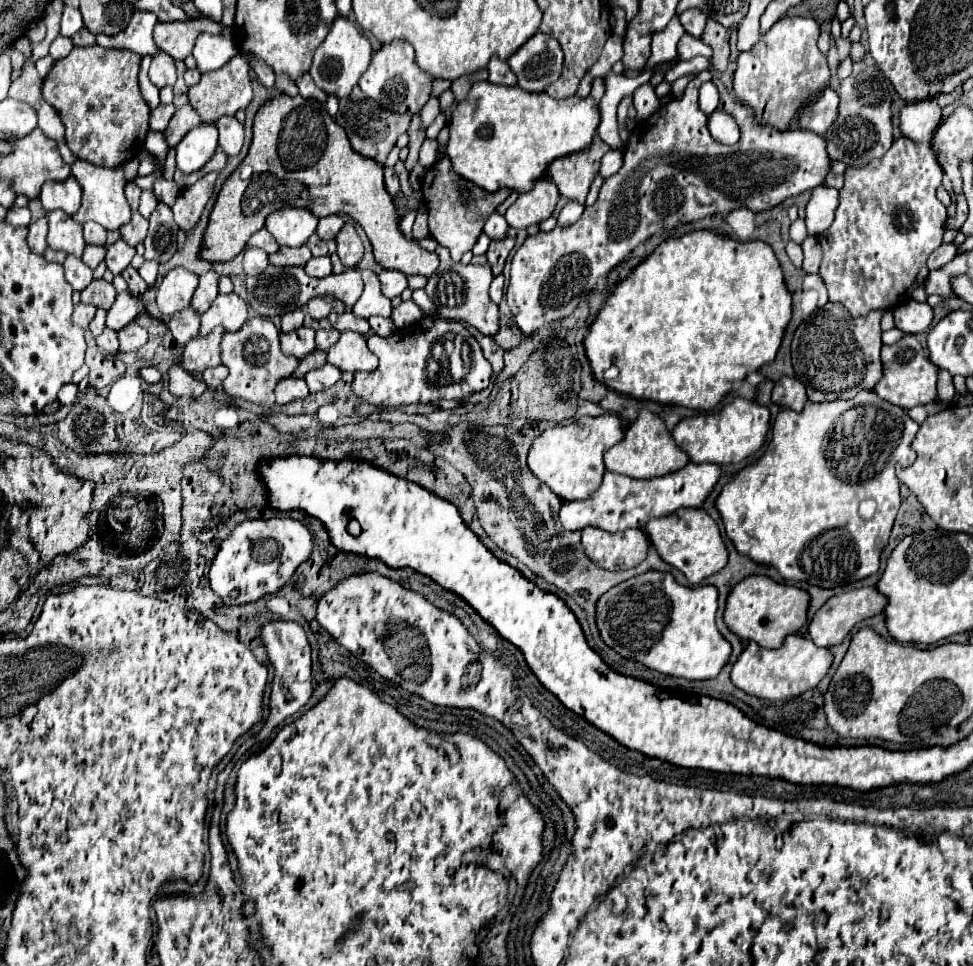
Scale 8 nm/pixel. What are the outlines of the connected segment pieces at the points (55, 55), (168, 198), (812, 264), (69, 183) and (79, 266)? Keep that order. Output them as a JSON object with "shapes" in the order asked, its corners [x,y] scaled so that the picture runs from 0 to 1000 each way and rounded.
{"shapes":[[[[60,36],[60,38],[53,42],[53,47],[51,47],[51,59],[53,59],[55,63],[62,63],[62,61],[66,61],[74,51],[76,51],[74,40],[72,40],[72,38],[66,38],[66,36]]],[[[160,185],[158,187],[158,200],[160,200],[160,204],[166,208],[166,210],[171,210],[171,212],[177,212],[179,210],[179,206],[183,204],[183,192],[179,189],[179,187],[171,187],[171,185]]],[[[830,245],[824,252],[824,258],[826,258],[826,274],[824,274],[824,278],[828,283],[841,283],[841,276],[845,272],[845,258],[843,258],[843,252],[839,249],[839,245]]],[[[74,181],[68,187],[45,189],[41,198],[41,208],[49,220],[55,216],[64,216],[70,223],[76,223],[82,216],[82,204],[84,196]]],[[[76,264],[68,266],[66,281],[68,281],[68,289],[76,297],[76,301],[84,301],[88,295],[95,293],[95,278]]]]}

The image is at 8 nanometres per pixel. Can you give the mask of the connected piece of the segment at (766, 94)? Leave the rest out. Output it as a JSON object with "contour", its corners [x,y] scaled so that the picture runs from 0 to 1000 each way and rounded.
{"contour":[[[806,16],[771,53],[761,55],[758,71],[754,76],[754,98],[777,115],[781,127],[795,129],[804,136],[810,134],[820,123],[824,107],[837,102],[845,90],[851,90],[853,71],[839,47],[841,36],[843,26],[837,20]]]}

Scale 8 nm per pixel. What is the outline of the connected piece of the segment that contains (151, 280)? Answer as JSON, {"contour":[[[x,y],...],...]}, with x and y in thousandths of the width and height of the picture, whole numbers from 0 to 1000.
{"contour":[[[148,270],[148,274],[142,278],[142,283],[150,289],[152,295],[158,295],[160,287],[162,287],[162,272],[160,270]]]}

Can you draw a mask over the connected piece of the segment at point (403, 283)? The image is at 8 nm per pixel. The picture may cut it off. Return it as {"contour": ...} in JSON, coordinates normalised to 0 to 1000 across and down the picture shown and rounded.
{"contour":[[[393,278],[393,283],[388,285],[391,289],[391,295],[393,295],[393,303],[397,307],[407,307],[411,305],[417,297],[419,297],[419,291],[417,291],[417,285],[411,283],[411,281],[403,281],[403,278]]]}

